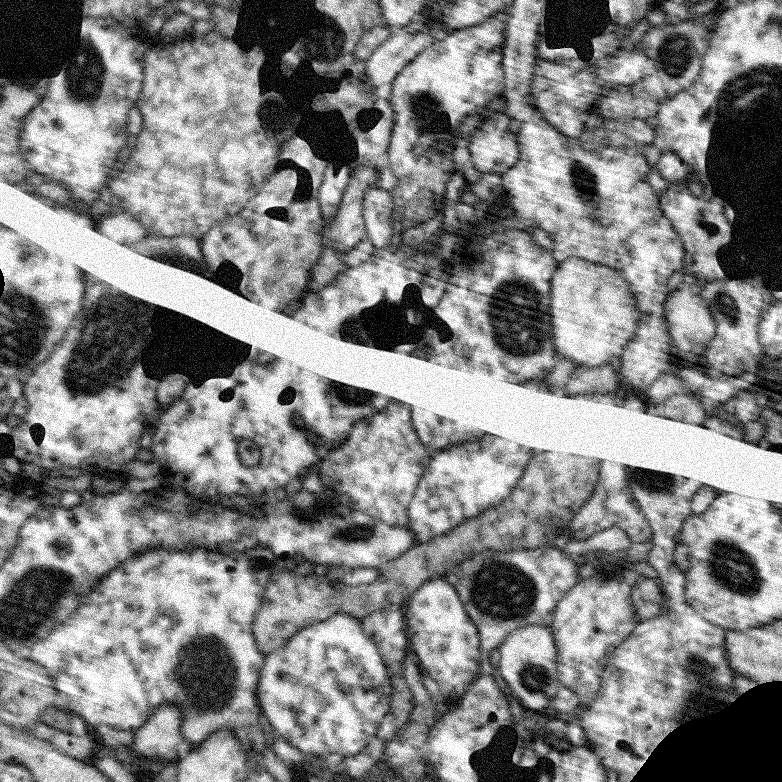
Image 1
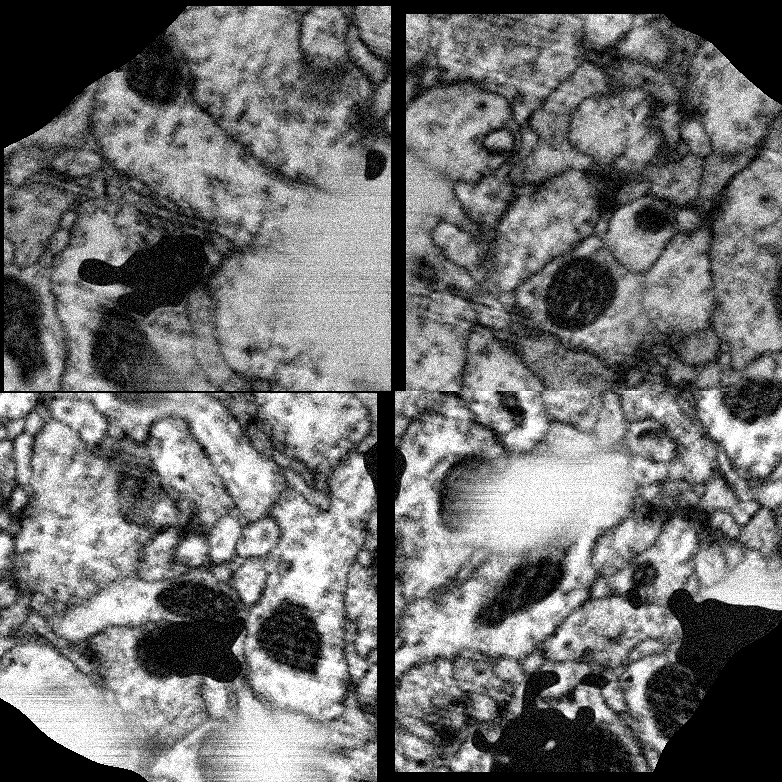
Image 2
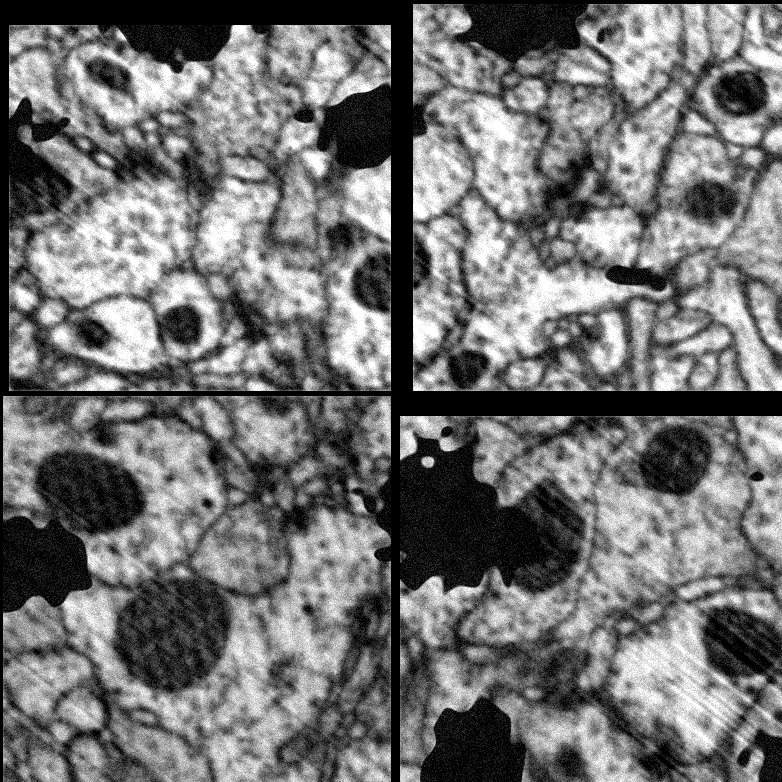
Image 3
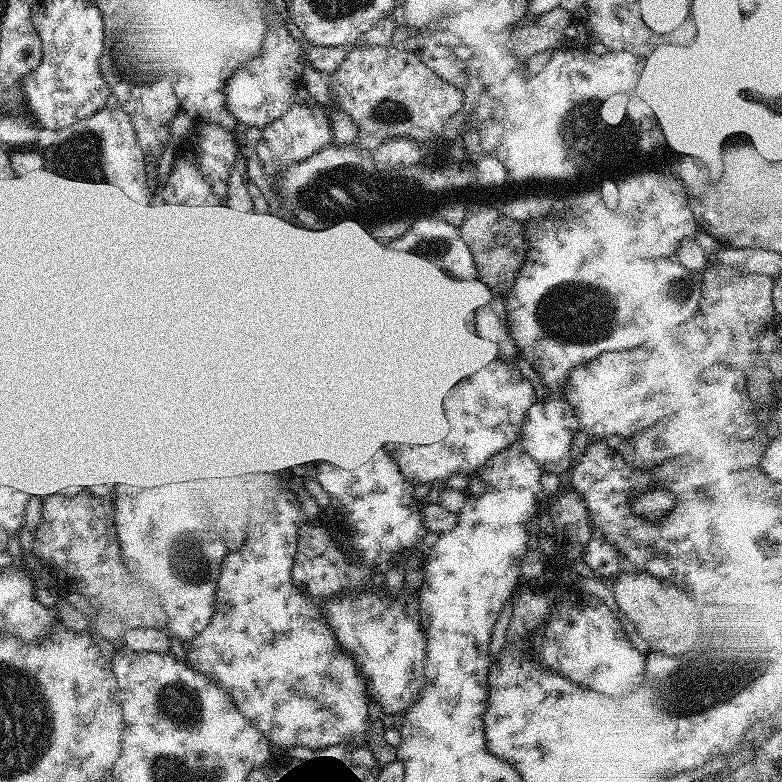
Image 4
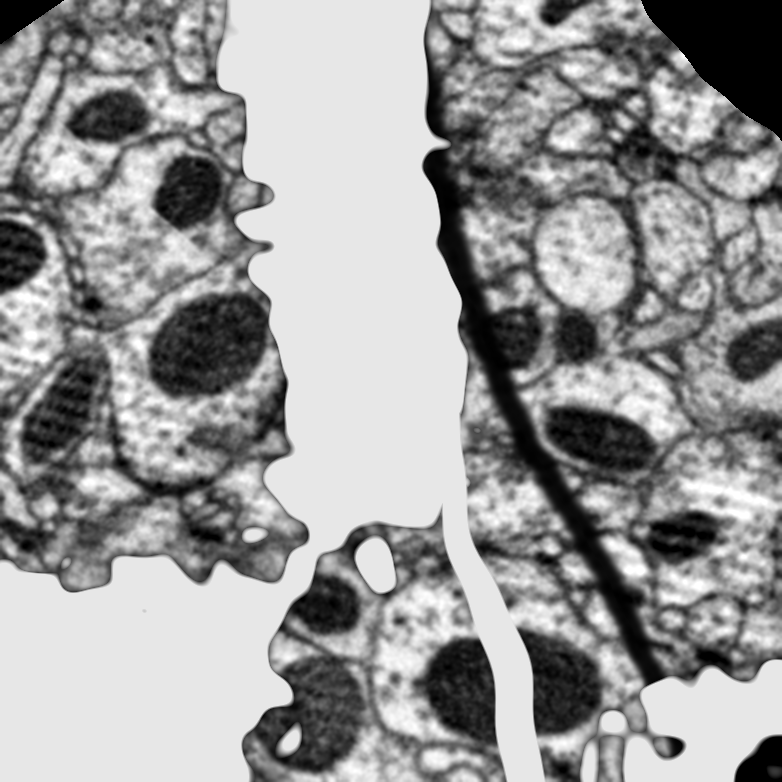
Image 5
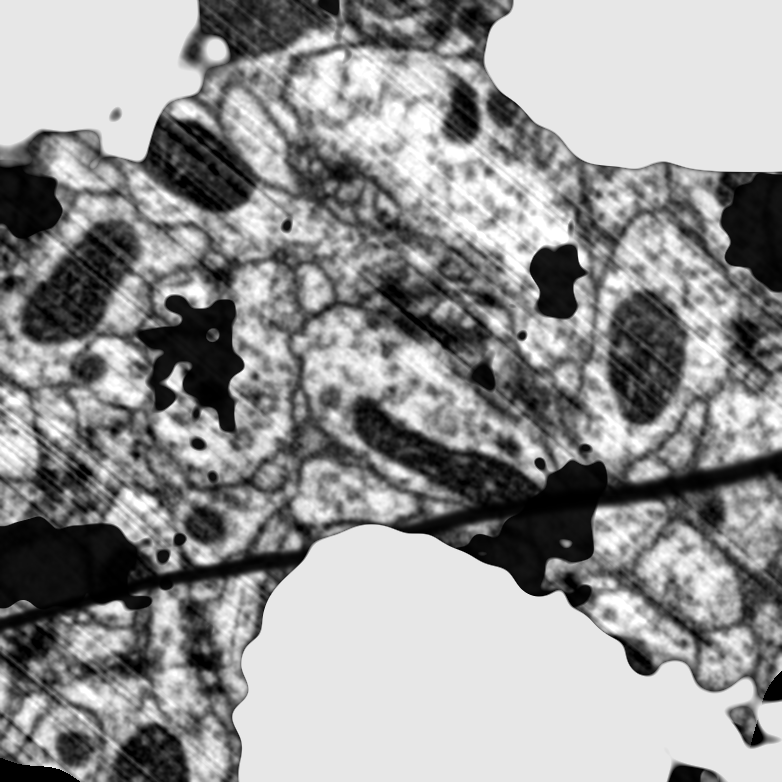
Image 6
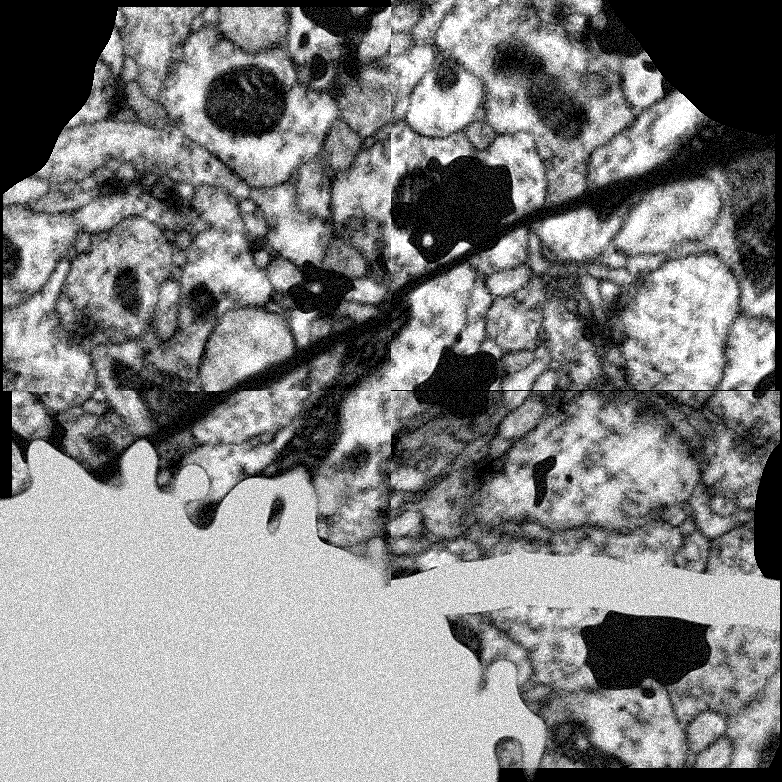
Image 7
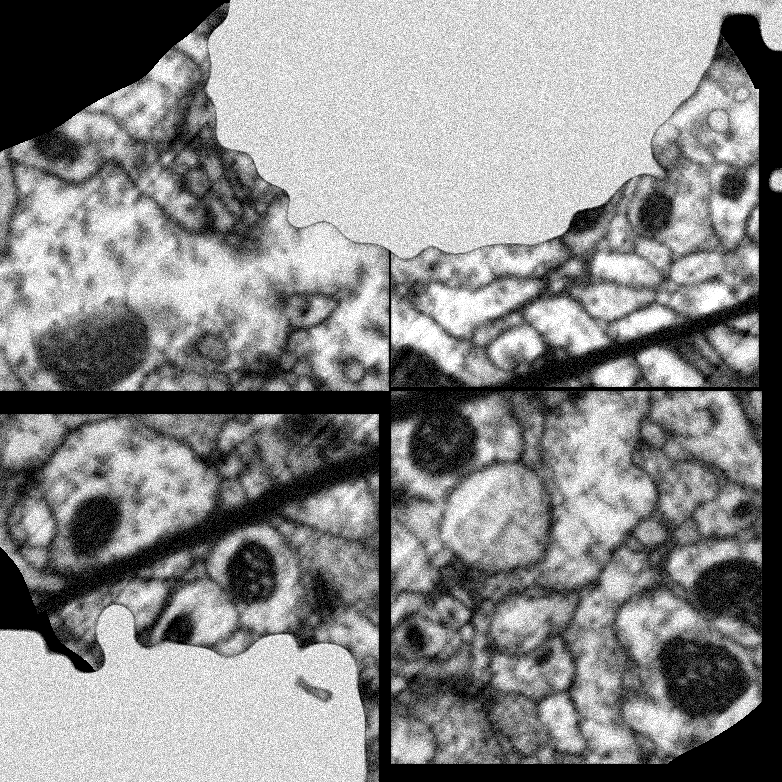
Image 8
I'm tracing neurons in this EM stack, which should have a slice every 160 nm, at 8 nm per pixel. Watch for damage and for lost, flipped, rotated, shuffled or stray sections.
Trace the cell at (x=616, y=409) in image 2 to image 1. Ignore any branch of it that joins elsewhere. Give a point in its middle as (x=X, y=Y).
(x=613, y=505)

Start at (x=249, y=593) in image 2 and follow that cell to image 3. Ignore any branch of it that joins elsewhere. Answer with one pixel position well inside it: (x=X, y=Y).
(x=684, y=324)

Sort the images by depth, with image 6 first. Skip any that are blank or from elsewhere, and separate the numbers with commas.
6, 7, 4, 2, 1, 8, 3, 5

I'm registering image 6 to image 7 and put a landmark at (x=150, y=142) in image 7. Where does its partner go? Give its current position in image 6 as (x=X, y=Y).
(x=161, y=644)

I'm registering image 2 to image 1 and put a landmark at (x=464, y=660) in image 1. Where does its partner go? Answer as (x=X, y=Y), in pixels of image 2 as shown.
(x=582, y=209)

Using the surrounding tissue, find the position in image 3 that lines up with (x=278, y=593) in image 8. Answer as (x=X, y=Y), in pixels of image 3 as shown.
(x=197, y=305)

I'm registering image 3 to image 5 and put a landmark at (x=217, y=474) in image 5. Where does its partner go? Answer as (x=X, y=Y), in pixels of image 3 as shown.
(x=425, y=591)

